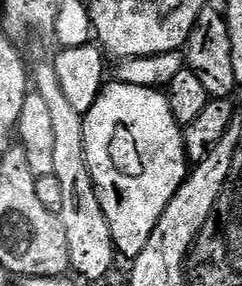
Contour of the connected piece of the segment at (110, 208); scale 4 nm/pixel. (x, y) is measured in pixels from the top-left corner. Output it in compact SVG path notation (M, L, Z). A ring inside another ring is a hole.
M112 80L101 90L98 100L94 100L94 108L84 115L84 139L86 164L98 192L98 204L102 204L102 212L106 212L110 236L117 251L123 257L125 254L125 259L136 258L146 240L150 240L154 224L158 224L162 212L166 212L166 204L170 204L170 200L174 200L174 192L182 188L190 169L180 121L174 112L170 112L167 93L151 86Z

